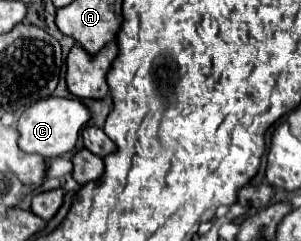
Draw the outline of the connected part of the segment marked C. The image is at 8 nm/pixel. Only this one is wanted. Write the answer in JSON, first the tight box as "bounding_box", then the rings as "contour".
{"bounding_box":[17,96,91,158],"contour":[[[55,96],[45,98],[41,102],[35,102],[21,114],[17,124],[17,130],[21,134],[19,146],[23,152],[41,154],[45,158],[63,156],[65,152],[75,148],[79,130],[89,122],[89,118],[91,118],[89,108],[77,98],[55,98]]]}

